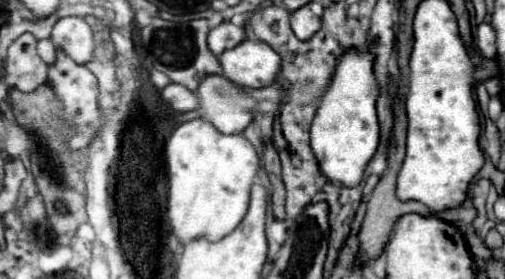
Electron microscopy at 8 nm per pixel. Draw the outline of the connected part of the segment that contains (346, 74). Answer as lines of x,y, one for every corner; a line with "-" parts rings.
347,50
343,54
311,126
311,148
317,156
321,176
345,188
353,188
361,182
365,166
379,144
379,124
375,112
379,88
373,74
373,58
375,56
369,50

